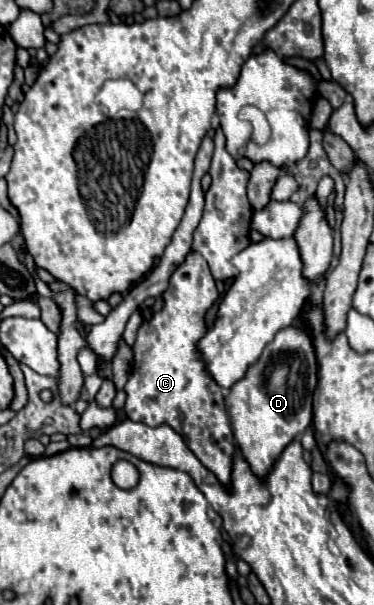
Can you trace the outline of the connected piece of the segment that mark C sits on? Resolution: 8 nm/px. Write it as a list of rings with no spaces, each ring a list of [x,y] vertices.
[[[189,251],[185,261],[173,271],[167,291],[163,291],[163,309],[143,321],[133,345],[133,373],[125,385],[125,413],[131,421],[141,421],[149,427],[161,423],[171,425],[197,455],[197,459],[217,475],[223,485],[229,485],[231,459],[235,439],[223,389],[205,373],[205,365],[197,351],[197,341],[205,335],[205,313],[217,301],[219,291],[207,267],[207,261]]]

